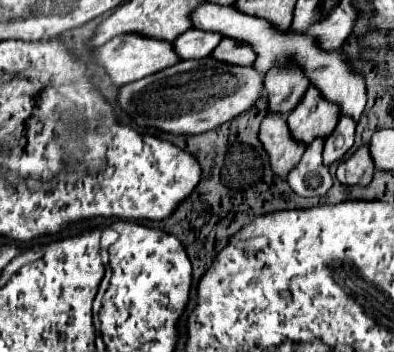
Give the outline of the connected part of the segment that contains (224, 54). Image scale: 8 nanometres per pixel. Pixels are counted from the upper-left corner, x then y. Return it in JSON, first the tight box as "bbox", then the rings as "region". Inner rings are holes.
{"bbox":[211,39,253,65],"region":[[[221,39],[221,43],[211,51],[211,57],[227,65],[251,65],[253,51],[245,43],[233,43],[231,39]]]}

